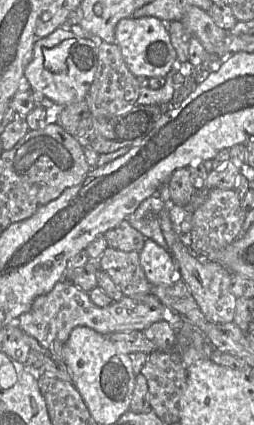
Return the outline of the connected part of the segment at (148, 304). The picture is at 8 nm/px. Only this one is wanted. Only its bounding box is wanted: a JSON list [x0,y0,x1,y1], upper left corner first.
[18,281,166,349]

